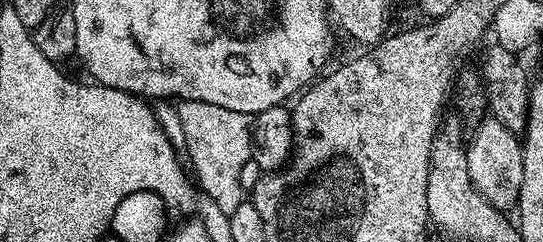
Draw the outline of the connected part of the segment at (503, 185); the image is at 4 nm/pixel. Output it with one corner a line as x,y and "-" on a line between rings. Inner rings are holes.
492,117
486,119
476,129
475,136
466,144
469,177
477,193
486,203
496,207
498,211
506,212
507,207
514,208
519,202
521,185
525,177
523,144
518,134
510,132
497,119

